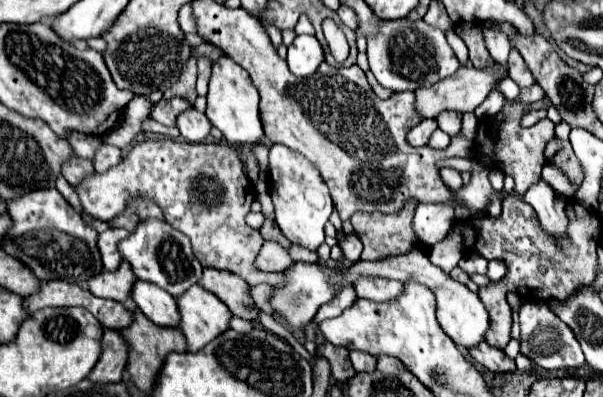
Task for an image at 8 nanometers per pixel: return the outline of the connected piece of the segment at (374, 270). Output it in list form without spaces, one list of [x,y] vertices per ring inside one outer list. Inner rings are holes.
[[[410,250],[408,254],[400,254],[396,258],[386,258],[386,260],[378,260],[378,262],[356,262],[352,268],[348,270],[340,270],[340,274],[354,284],[358,276],[384,276],[384,278],[394,278],[400,282],[406,282],[408,278],[416,278],[418,282],[426,284],[438,300],[438,324],[442,326],[442,330],[460,346],[464,348],[472,348],[478,342],[484,340],[484,334],[488,330],[488,312],[480,300],[480,296],[472,290],[468,290],[464,284],[456,282],[450,274],[446,274],[442,268],[434,266],[428,256],[422,250]]]

